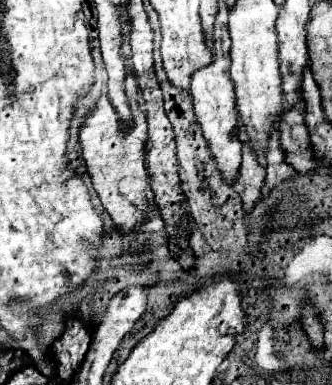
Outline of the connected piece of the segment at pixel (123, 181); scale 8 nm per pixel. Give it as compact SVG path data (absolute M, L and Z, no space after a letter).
M129 69L125 79L125 91L127 91L127 99L131 99L131 107L135 107L135 127L131 127L131 131L123 135L123 127L119 127L119 115L115 115L115 107L111 107L107 95L101 95L95 101L91 113L83 119L83 125L79 129L79 141L83 149L83 159L87 163L87 171L91 175L93 189L97 191L103 207L109 211L111 219L123 231L131 231L141 223L145 205L153 195L149 191L149 173L145 171L143 165L147 123L145 123L145 113L141 111L137 99L137 81Z

